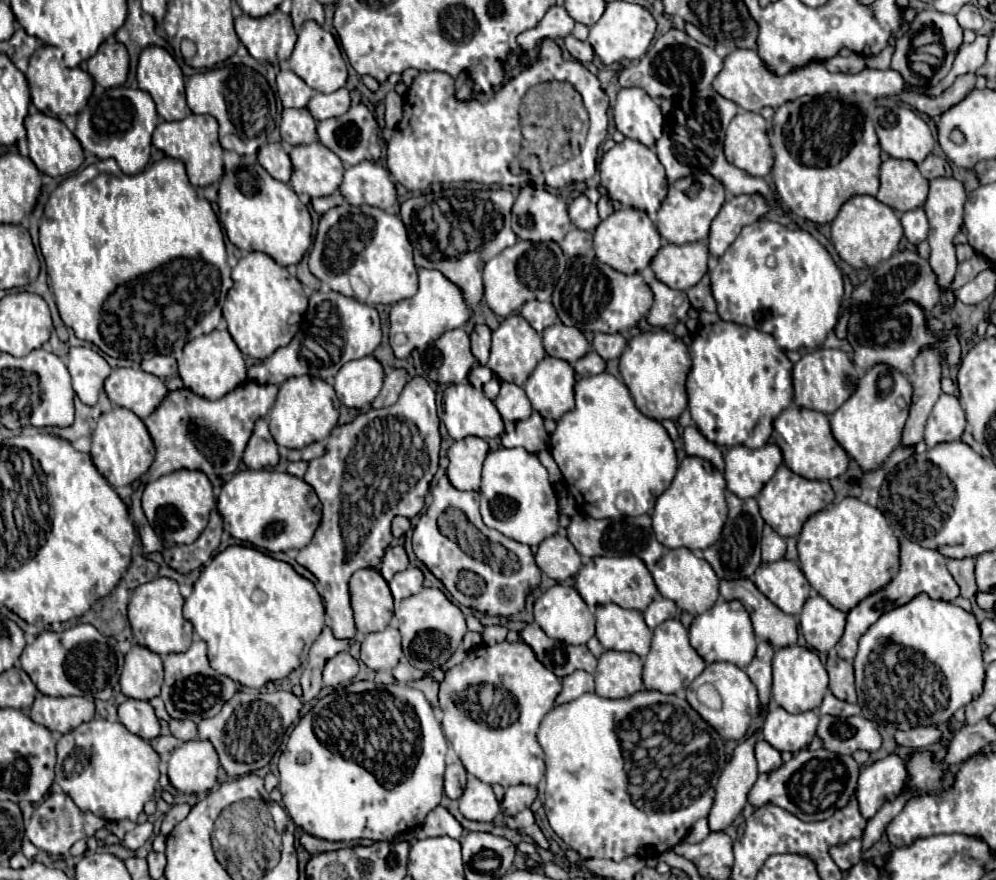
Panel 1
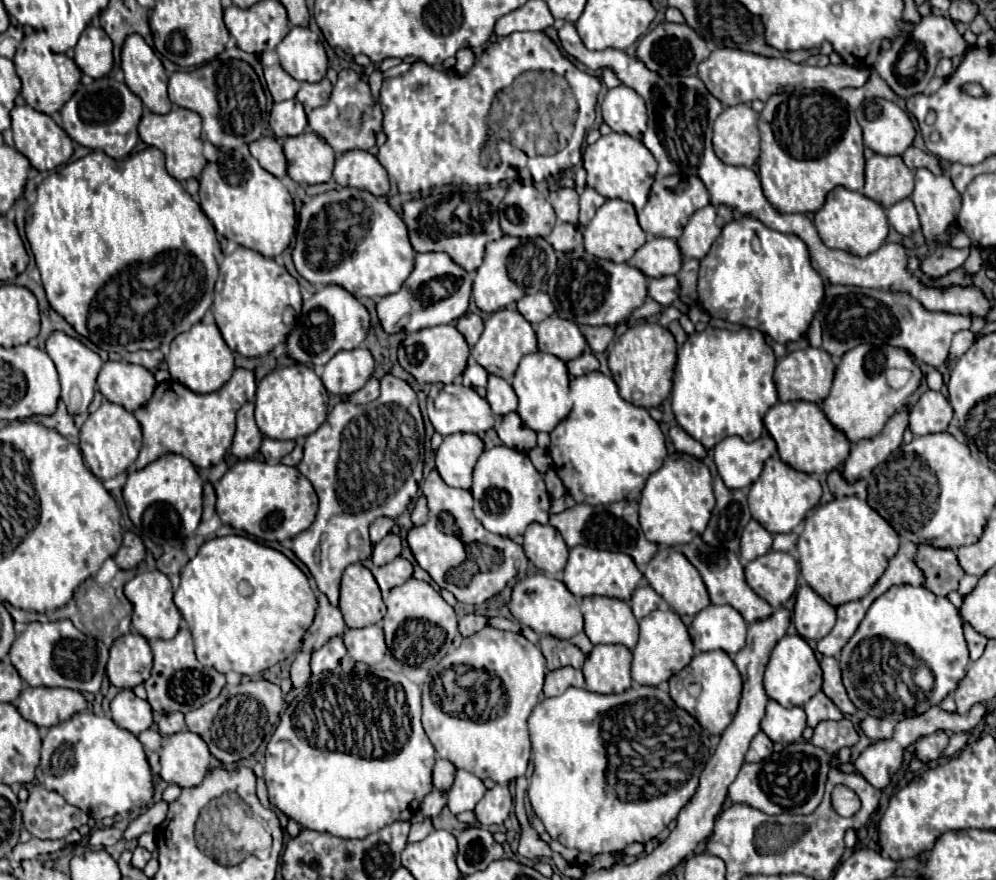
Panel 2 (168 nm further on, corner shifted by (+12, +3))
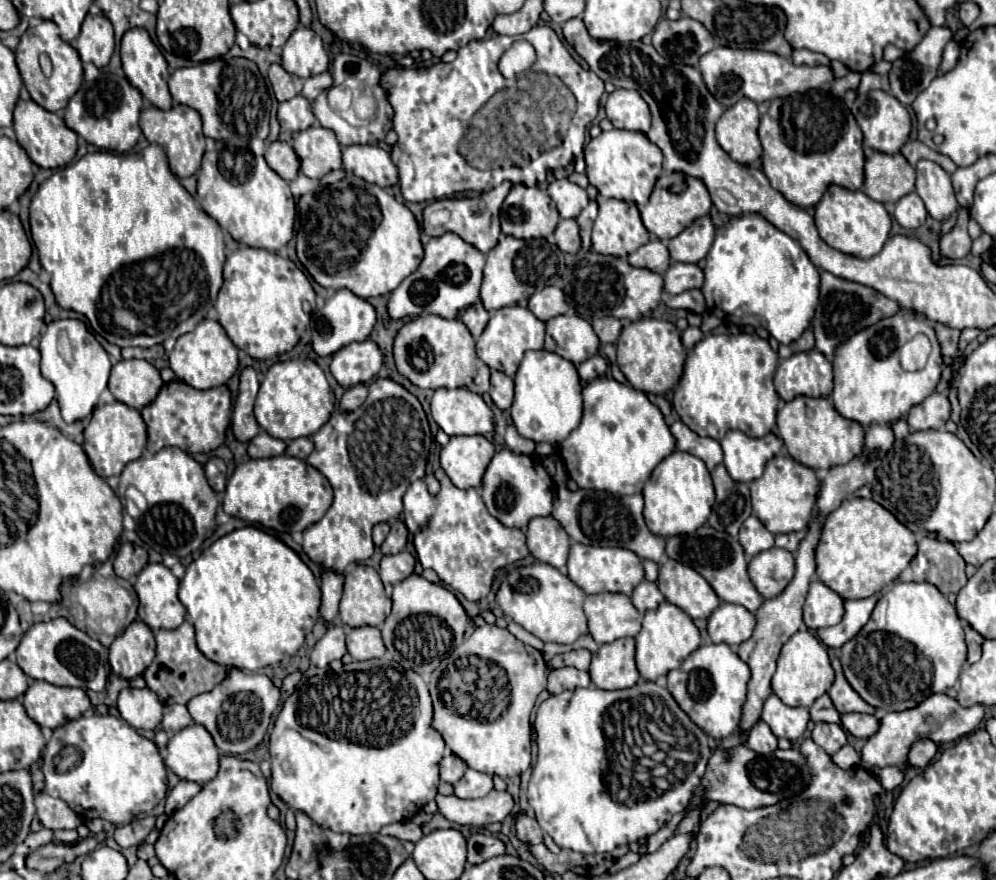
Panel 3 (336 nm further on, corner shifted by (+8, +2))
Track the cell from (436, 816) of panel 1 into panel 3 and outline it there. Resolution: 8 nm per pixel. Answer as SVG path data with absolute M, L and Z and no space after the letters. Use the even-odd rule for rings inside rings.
M396 822L396 824L388 824L388 828L382 828L380 834L386 836L394 836L400 840L410 840L410 842L418 842L422 838L422 828L414 822Z

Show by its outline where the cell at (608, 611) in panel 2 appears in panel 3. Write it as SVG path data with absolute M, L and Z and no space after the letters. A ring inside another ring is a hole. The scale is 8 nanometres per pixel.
M612 592L586 596L584 612L588 618L588 632L598 644L614 642L624 636L634 638L640 632L642 618L630 596Z

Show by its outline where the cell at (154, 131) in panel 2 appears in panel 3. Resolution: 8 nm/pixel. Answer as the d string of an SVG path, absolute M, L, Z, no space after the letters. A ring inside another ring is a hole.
M174 104L170 110L160 110L156 106L144 108L140 114L140 128L148 142L160 144L166 150L170 160L170 170L178 178L188 178L198 172L204 154L204 134L202 134L200 114L194 108L182 104Z

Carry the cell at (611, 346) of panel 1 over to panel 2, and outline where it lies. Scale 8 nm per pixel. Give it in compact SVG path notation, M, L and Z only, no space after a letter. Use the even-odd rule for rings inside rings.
M582 327L582 335L588 341L588 347L596 353L602 353L608 349L608 345L614 339L614 329L612 327Z

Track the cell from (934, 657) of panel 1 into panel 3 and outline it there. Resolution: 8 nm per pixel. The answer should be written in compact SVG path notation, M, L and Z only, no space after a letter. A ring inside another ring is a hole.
M896 582L876 602L870 620L840 648L850 686L870 706L886 712L914 708L926 696L954 686L966 662L964 630L956 608L928 582Z

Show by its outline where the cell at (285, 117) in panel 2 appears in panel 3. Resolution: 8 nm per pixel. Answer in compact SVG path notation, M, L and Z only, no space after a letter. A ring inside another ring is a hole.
M294 96L278 106L278 122L282 130L300 132L310 128L316 122L316 116L312 114L312 104L304 100L304 96Z

